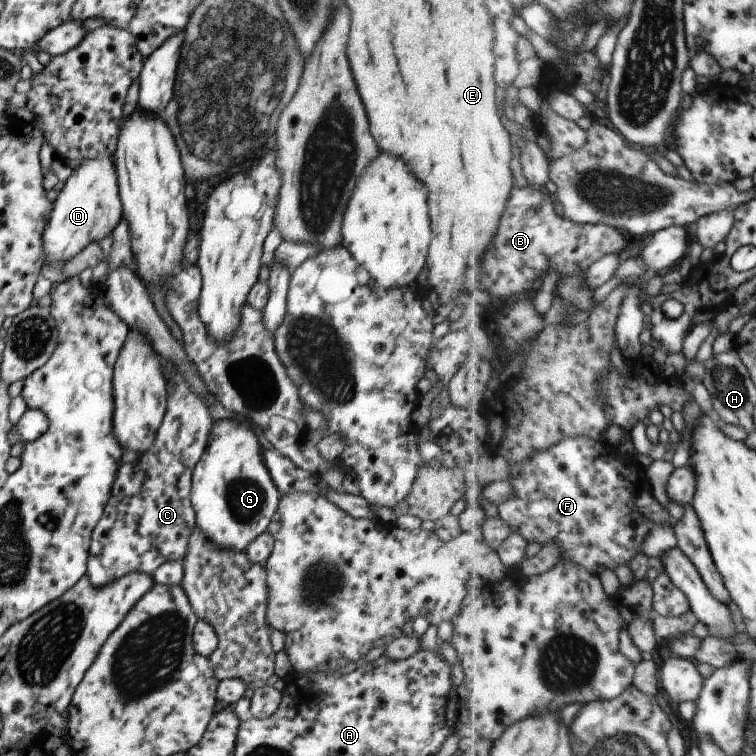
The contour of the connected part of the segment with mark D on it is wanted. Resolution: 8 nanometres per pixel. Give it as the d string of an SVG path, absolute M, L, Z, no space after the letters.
M114 156L86 159L67 179L58 194L43 232L45 264L60 266L84 250L90 243L99 243L116 228L123 216L123 206Z

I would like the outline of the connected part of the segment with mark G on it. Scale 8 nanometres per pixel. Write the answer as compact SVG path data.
M244 416L241 417L245 421L230 419L214 422L210 430L212 438L208 440L208 446L202 458L196 463L191 478L191 503L195 510L196 526L209 541L221 549L237 551L246 550L252 540L267 530L282 497L264 462L258 436L250 424L252 422Z

